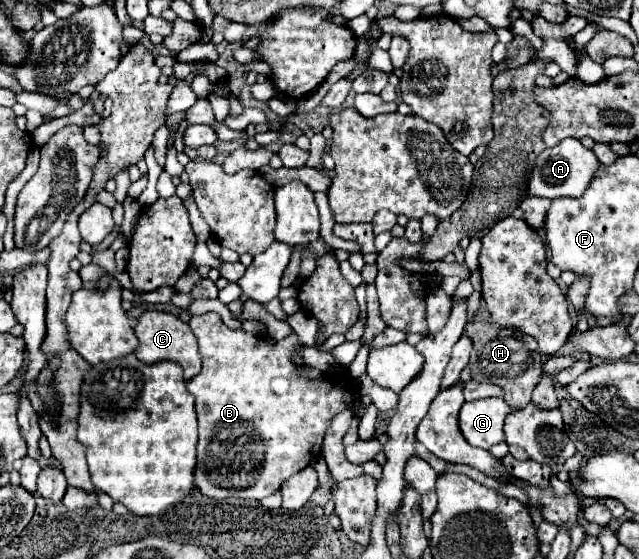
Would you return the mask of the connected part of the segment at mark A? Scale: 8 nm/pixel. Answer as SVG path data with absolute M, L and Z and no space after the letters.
M567 138L563 142L559 142L553 148L545 148L537 160L535 166L529 174L529 182L527 182L527 194L529 196L541 196L541 198L579 198L579 194L583 194L583 190L587 188L587 182L591 180L591 176L595 174L595 170L599 168L599 160L597 156L587 150L579 140L575 138Z

